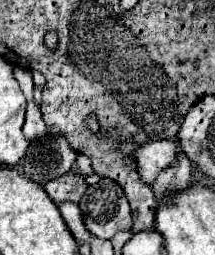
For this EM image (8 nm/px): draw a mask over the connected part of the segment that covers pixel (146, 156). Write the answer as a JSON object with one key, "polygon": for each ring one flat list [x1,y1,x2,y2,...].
{"polygon":[[130,141,122,143,122,153,126,155,136,155,136,163,138,163,138,171,142,175,144,183,154,183,158,173,166,167,170,167,170,163,174,163,180,153,178,153,178,145,174,141,154,141,154,143,146,143,140,149,136,149]]}

